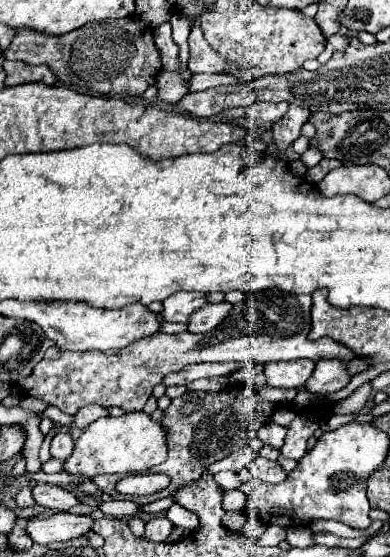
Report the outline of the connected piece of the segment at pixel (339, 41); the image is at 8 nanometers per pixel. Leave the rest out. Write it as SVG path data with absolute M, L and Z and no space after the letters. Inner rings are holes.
M340 31L340 33L336 33L336 35L332 35L332 37L328 37L326 53L324 53L324 55L320 55L320 57L318 57L318 61L320 61L320 63L326 63L326 61L332 57L332 53L334 53L334 51L346 49L346 47L348 47L348 39L346 39L346 37L348 37L348 35L344 35L342 31Z

